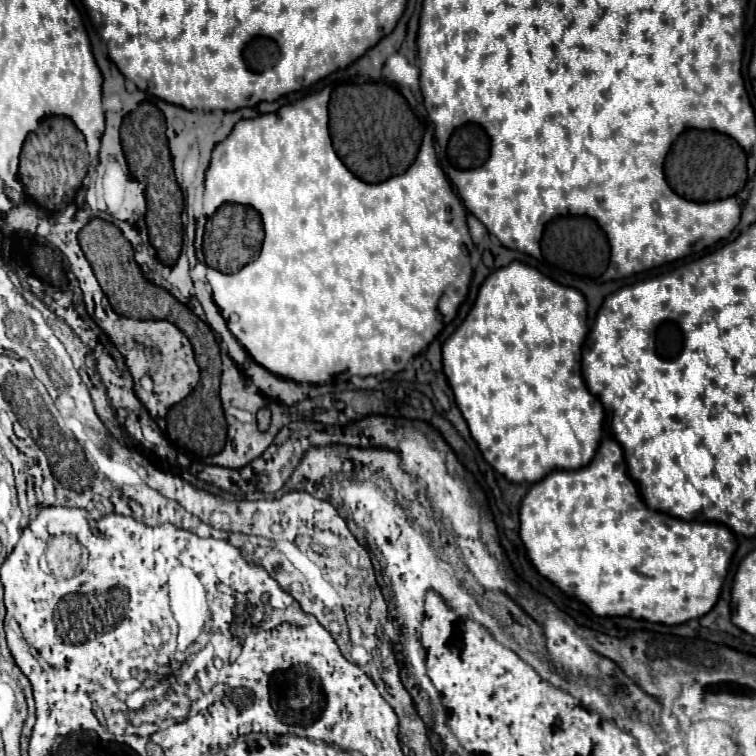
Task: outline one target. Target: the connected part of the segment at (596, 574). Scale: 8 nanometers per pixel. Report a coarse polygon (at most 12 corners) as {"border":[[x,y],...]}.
{"border":[[623,449],[521,501],[529,563],[599,617],[715,605],[735,535],[651,513]]}

